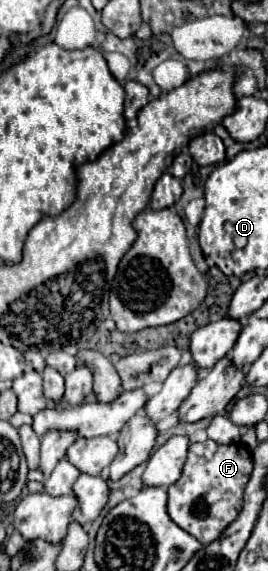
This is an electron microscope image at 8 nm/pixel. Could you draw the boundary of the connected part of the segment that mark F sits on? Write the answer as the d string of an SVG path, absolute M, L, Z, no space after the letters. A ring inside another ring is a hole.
M206 440L202 444L190 444L188 448L188 458L182 468L182 476L178 482L174 482L168 488L168 514L170 518L188 534L192 534L196 540L200 540L204 546L218 540L220 534L238 518L242 510L242 496L244 488L250 480L252 474L252 454L244 444L216 444L214 440Z

